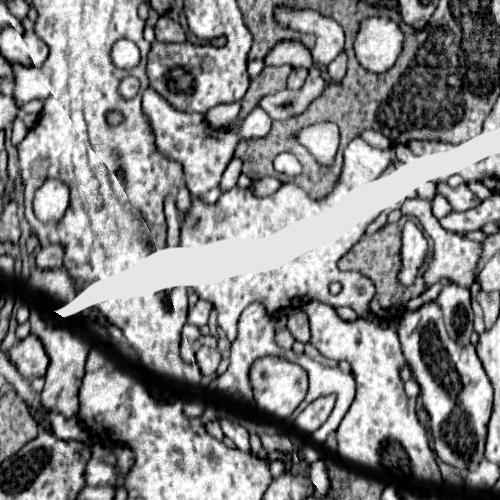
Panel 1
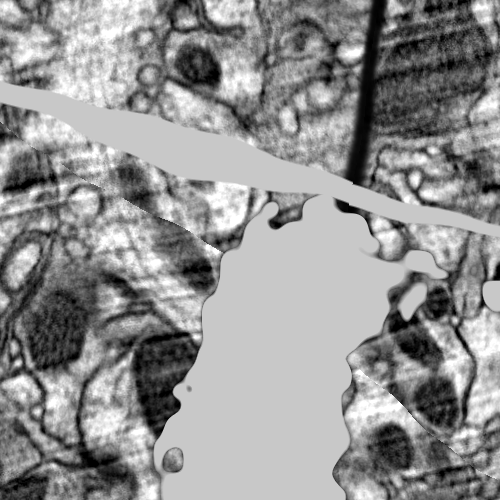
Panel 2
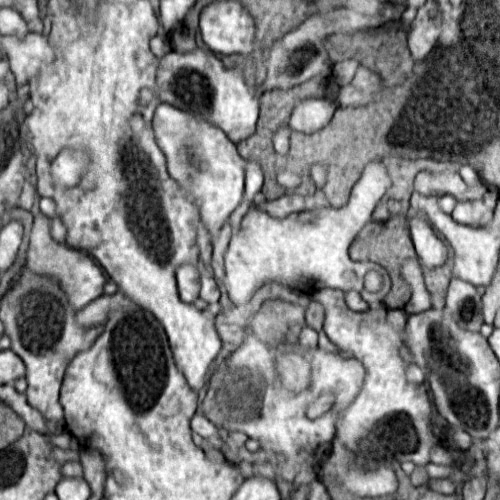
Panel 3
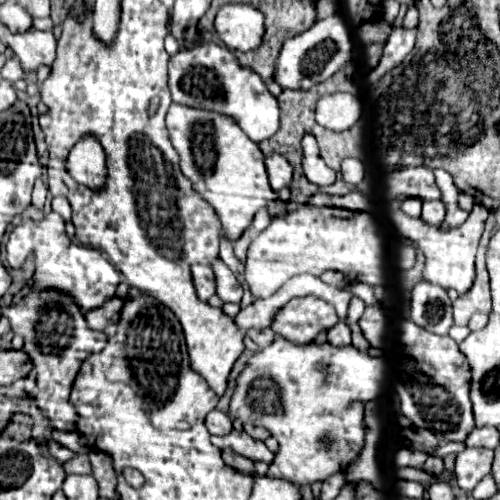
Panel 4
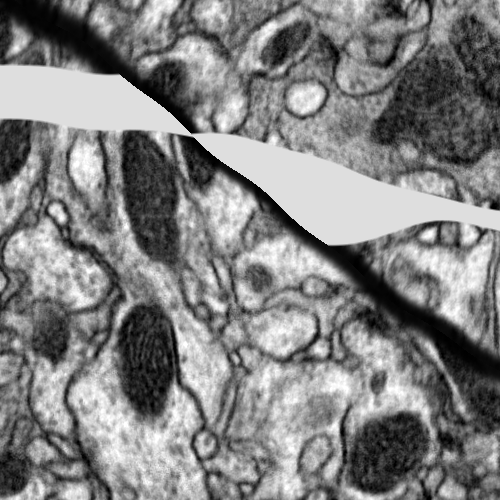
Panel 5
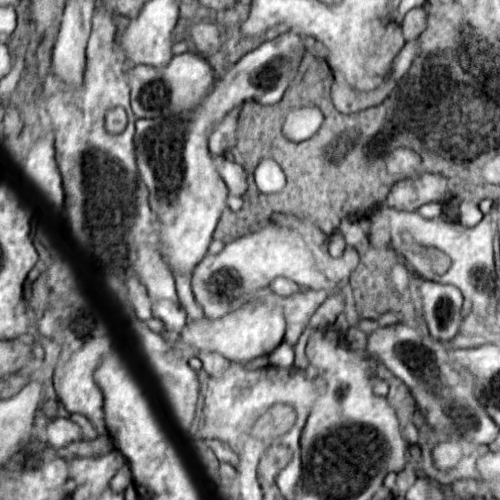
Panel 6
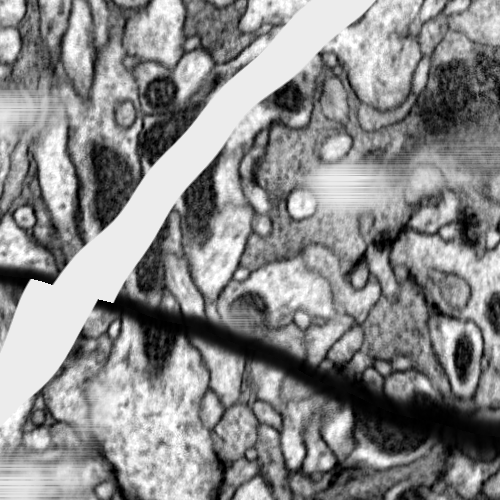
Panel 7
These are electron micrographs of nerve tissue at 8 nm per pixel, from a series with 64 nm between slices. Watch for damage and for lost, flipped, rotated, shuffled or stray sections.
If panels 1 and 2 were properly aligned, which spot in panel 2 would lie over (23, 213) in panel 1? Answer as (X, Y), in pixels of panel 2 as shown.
(53, 211)

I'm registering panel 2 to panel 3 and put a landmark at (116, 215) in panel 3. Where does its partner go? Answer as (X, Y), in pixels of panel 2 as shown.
(143, 244)

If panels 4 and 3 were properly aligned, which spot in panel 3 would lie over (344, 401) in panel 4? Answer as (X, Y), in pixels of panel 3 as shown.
(314, 404)

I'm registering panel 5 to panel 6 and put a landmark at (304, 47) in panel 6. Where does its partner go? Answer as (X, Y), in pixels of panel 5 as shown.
(308, 23)

